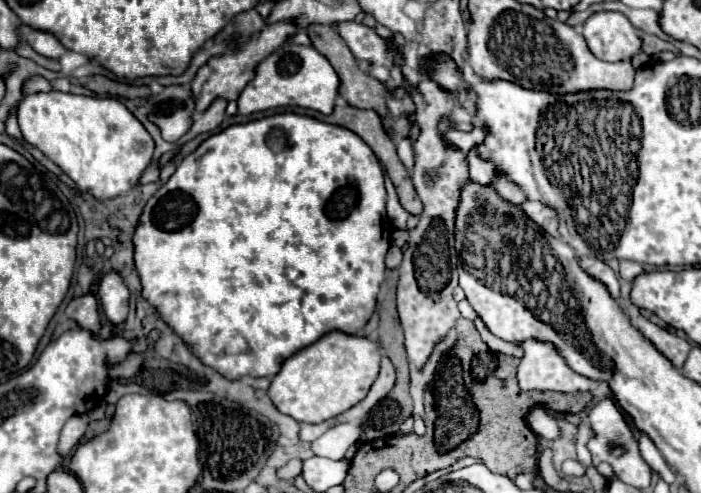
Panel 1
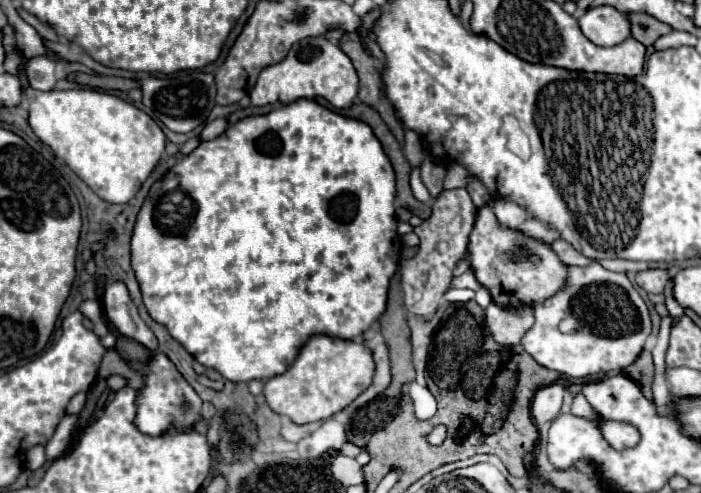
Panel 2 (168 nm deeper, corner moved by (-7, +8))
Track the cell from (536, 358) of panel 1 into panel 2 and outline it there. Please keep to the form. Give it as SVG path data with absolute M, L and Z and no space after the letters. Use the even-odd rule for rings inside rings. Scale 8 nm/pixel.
M590 262L588 266L566 266L566 272L568 274L564 286L554 296L532 306L534 326L522 338L524 350L544 368L556 370L572 378L584 378L592 374L606 374L610 370L628 368L640 356L644 342L652 332L650 312L642 296L636 292L626 274L610 272L598 262Z

